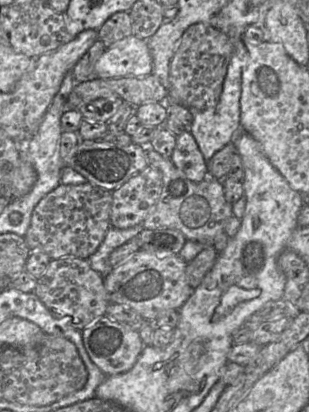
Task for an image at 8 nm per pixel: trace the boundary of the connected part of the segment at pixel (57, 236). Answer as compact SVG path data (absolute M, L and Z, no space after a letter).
M60 184L45 195L32 212L30 226L24 236L31 251L42 251L51 260L63 257L88 259L102 243L111 227L112 191L83 184Z

